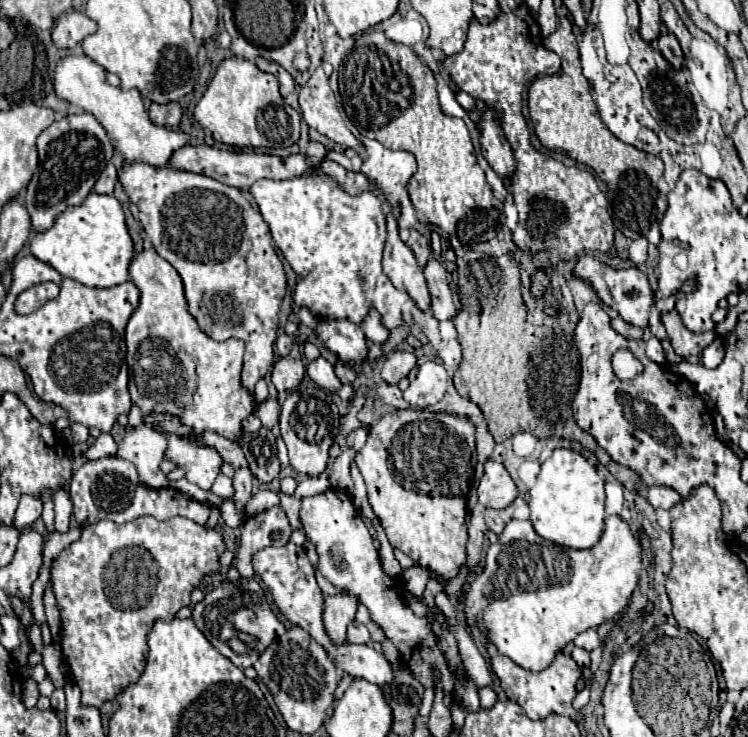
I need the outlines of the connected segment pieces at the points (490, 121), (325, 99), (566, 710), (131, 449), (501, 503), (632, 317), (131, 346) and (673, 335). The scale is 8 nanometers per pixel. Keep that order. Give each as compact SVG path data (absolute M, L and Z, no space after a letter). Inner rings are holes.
M486 109L484 119L480 123L480 143L482 143L482 153L488 161L488 165L498 173L498 177L504 183L512 181L512 175L516 173L516 159L512 153L510 143L506 143L502 127L494 119L494 111Z
M318 67L310 75L308 83L300 89L300 109L308 127L326 135L334 143L350 149L356 149L360 145L360 141L350 133L338 113L336 97L328 85L328 75L322 67Z
M488 643L488 653L492 655L492 671L502 681L502 687L506 689L508 697L516 701L530 719L544 719L550 713L566 715L570 719L578 717L578 711L572 707L572 699L576 697L576 683L582 677L582 671L570 655L558 653L550 667L546 667L540 673L532 673L532 671L522 671L522 667L518 667L514 661L500 655L492 643Z
M126 425L126 435L118 443L116 457L132 461L140 475L140 481L148 487L160 489L160 487L168 487L170 483L166 473L162 473L160 469L166 449L168 449L166 435L146 425L140 425L140 427Z
M488 459L484 463L484 475L478 485L478 501L484 507L504 509L514 501L514 497L516 497L516 485L510 479L504 465Z
M584 255L576 261L574 265L574 271L572 275L576 279L582 279L582 281L588 281L594 289L594 293L598 295L598 299L612 307L614 311L618 311L618 315L630 323L630 325L636 325L636 327L648 327L648 315L650 315L650 309L652 309L652 289L650 289L650 283L646 279L646 273L640 271L638 267L628 267L628 269L614 269L612 265L608 263L602 263L598 257L594 255Z
M148 247L142 253L134 255L128 273L130 281L140 289L140 305L126 325L126 363L134 379L134 385L130 389L132 403L136 403L144 413L176 413L180 415L182 423L192 427L196 433L208 429L228 439L240 437L240 421L248 417L256 407L254 397L240 385L244 343L240 339L214 341L198 331L194 317L186 311L186 299L178 271L174 271L174 267L166 263L154 247ZM212 359L228 359L228 411L220 409L222 387L216 389L216 411L178 411L178 403L186 403L186 399L190 399L190 395L194 395L194 389L198 387L196 361Z
M670 311L670 313L662 315L662 323L666 327L666 333L672 341L672 347L676 351L676 355L680 355L680 357L694 355L694 357L698 357L708 347L708 343L704 341L704 335L694 335L692 331L686 331L686 327L678 319L676 311Z

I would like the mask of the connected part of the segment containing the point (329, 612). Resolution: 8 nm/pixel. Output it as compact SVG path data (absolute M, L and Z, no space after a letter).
M336 593L326 595L324 599L324 627L334 643L346 641L346 627L354 621L358 609L358 595L354 593Z

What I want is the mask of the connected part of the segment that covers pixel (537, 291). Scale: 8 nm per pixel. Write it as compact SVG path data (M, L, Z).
M538 269L538 271L532 273L532 277L530 277L530 295L532 295L532 297L538 297L538 299L544 297L548 285L550 285L548 273L546 273L544 269Z

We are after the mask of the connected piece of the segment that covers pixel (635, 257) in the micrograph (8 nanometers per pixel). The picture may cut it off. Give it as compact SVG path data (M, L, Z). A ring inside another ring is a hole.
M638 237L636 241L632 241L632 245L630 245L630 261L636 263L636 265L642 265L646 261L646 249L648 249L646 237Z

